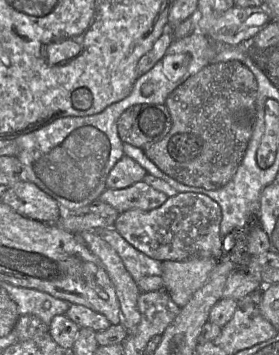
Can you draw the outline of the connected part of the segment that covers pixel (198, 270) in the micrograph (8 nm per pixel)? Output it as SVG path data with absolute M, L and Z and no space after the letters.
M188 258L162 262L164 289L180 308L206 283L216 261L218 260L209 258Z

